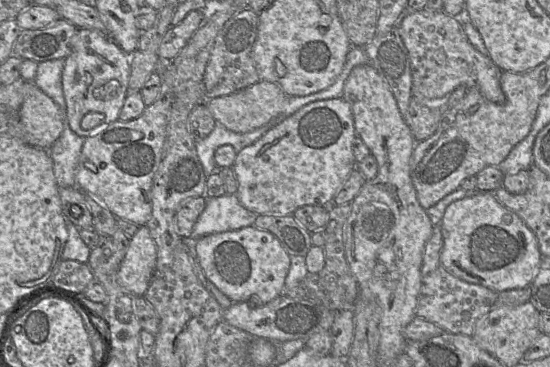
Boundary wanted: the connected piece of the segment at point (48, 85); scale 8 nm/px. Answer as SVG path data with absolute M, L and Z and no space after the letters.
M65 59L49 60L38 64L33 83L49 96L66 113L66 101L62 88L62 71Z

